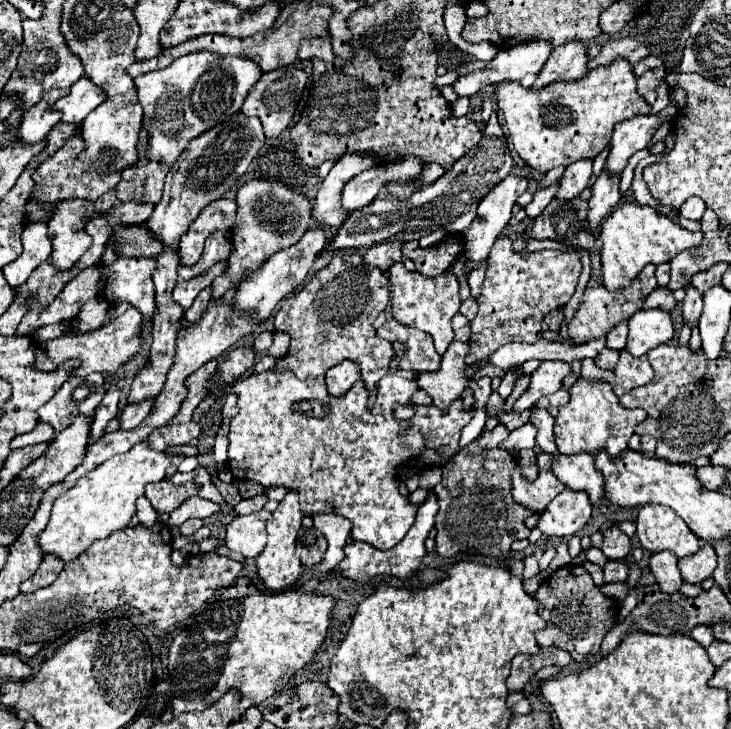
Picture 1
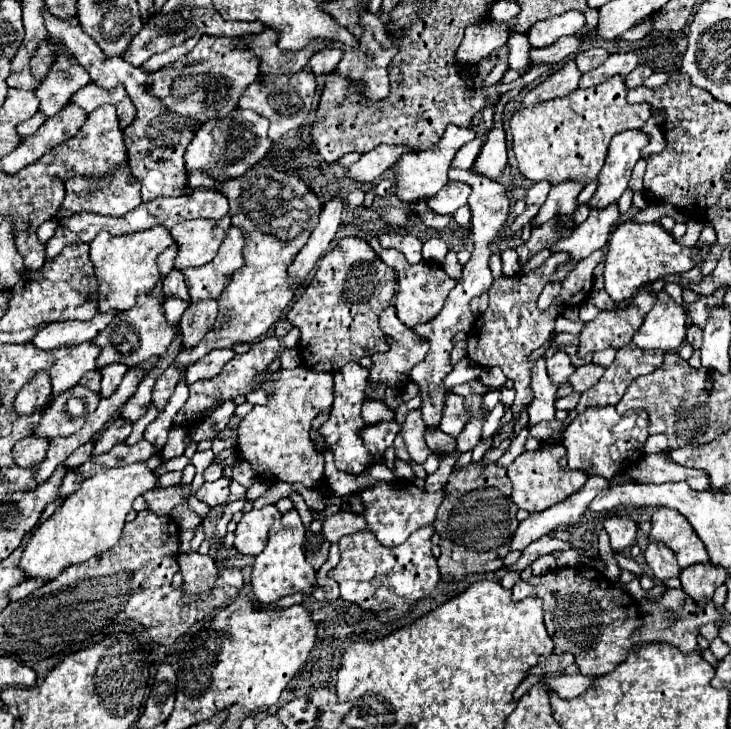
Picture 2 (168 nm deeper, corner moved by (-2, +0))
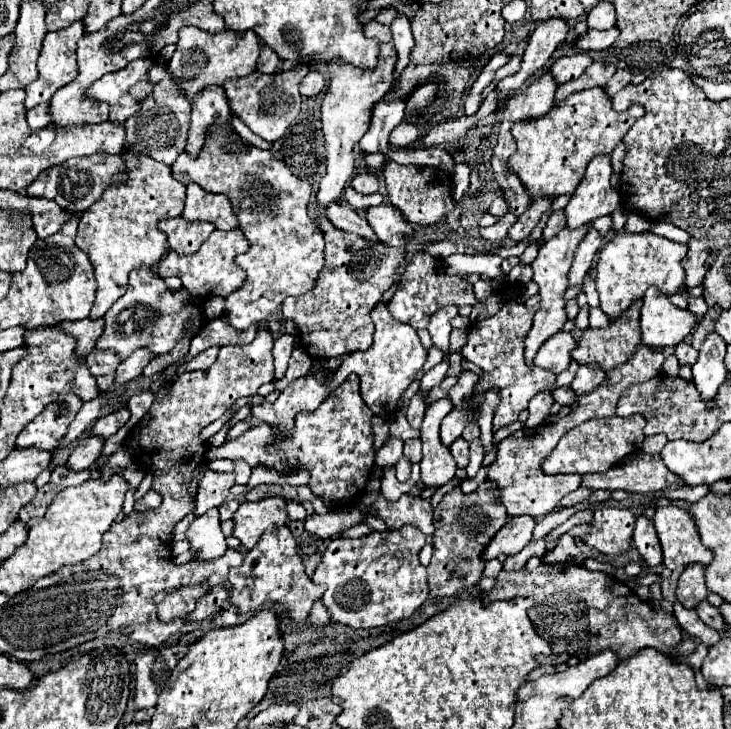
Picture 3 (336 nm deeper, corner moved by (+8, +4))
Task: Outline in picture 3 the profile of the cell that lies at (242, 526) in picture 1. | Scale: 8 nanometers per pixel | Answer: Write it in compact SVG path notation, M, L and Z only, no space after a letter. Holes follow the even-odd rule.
M264 498L258 502L242 502L234 514L232 536L242 542L244 548L254 548L260 534L272 524L284 524L288 520L286 502L282 498Z

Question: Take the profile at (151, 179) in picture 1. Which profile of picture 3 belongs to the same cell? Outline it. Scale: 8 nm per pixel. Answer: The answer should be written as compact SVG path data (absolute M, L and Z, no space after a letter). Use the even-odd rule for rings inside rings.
M154 64L148 70L148 80L154 84L154 90L140 102L140 110L124 122L124 126L126 126L124 150L134 152L134 154L146 154L154 160L160 160L160 162L172 166L174 160L178 158L178 154L184 152L192 106L186 100L186 96L182 96L182 90L170 80L164 66Z

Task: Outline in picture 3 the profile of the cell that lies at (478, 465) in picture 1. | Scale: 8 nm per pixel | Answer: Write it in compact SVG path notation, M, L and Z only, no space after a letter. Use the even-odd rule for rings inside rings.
M486 480L472 494L464 494L460 488L444 494L434 510L436 532L432 536L434 554L428 564L430 596L454 596L460 590L476 584L484 572L484 550L494 534L506 524L506 508L500 502L500 488L494 480Z

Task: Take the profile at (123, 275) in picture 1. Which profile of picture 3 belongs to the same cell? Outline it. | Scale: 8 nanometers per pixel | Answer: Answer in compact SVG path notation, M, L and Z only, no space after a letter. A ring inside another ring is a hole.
M124 152L122 156L126 156L126 168L130 168L130 184L122 184L122 188L106 188L102 200L90 206L78 224L76 246L88 254L98 282L90 320L102 318L126 292L128 274L132 270L152 268L164 258L168 240L166 234L160 232L158 222L162 218L180 216L186 199L186 186L172 180L170 166L150 160L150 156L130 156L130 152Z

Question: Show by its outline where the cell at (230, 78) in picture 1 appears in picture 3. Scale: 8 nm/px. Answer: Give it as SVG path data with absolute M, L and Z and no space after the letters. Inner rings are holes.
M186 26L180 32L180 40L176 44L176 52L172 54L172 60L166 64L166 72L172 76L172 80L186 92L186 98L192 102L208 84L224 84L226 78L240 78L248 76L256 70L260 54L260 42L254 32L220 32L210 34L194 26Z

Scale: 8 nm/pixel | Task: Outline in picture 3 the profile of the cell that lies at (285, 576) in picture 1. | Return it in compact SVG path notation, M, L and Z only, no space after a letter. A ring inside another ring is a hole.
M288 524L266 530L258 544L244 556L244 562L238 568L232 568L228 574L230 602L238 606L240 614L258 612L268 600L280 602L288 608L288 614L296 622L304 622L310 614L312 602L322 596L322 590L306 576L302 558L296 550L296 540Z

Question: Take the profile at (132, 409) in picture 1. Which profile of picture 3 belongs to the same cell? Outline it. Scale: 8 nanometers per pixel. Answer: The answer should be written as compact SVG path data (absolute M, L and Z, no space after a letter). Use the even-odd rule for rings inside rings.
M86 436L70 454L68 458L68 468L70 470L84 470L88 468L102 452L104 446L104 438L100 436Z

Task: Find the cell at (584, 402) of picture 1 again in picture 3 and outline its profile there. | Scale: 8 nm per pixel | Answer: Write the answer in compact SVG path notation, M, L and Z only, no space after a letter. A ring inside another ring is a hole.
M610 416L602 420L586 420L584 424L572 428L566 432L554 452L542 462L542 470L546 474L588 474L588 472L606 472L614 464L618 464L622 458L634 454L640 450L642 440L644 440L644 416L630 416L630 418L620 418L620 416Z

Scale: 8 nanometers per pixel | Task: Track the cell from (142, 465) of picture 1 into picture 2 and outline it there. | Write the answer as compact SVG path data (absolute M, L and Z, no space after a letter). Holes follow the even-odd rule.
M142 462L104 470L82 482L80 490L68 496L62 506L42 522L32 534L18 562L26 580L54 580L64 568L82 564L92 556L110 550L122 534L126 514L132 510L132 500L152 490L158 476L150 472Z

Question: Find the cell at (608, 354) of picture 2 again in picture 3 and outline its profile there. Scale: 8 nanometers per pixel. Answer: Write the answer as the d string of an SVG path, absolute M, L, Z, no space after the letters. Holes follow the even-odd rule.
M580 364L578 374L570 386L576 394L582 394L582 392L590 392L590 388L596 388L602 380L604 380L604 372L602 368L598 368L598 364Z

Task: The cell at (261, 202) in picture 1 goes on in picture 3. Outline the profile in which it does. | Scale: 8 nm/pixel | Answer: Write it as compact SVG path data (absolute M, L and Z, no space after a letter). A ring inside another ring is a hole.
M214 132L214 136L210 136L206 148L200 152L198 158L180 154L172 164L172 176L182 184L196 182L206 192L228 196L232 210L240 222L240 230L250 240L250 250L246 254L238 254L234 260L246 272L246 280L238 290L234 290L230 296L224 298L226 304L222 316L236 330L246 330L252 324L264 322L268 314L274 312L284 302L284 298L300 296L314 286L314 280L318 278L318 272L322 270L324 264L324 254L322 254L324 234L320 232L316 222L308 216L308 202L312 194L312 186L308 180L294 176L286 168L286 164L274 158L268 150L252 148L246 154L230 154L222 150L222 136L226 136L226 132Z

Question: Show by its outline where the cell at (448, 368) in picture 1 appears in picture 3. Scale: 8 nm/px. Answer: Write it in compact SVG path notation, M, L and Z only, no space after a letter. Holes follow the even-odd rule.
M452 408L452 410L444 416L442 426L440 426L442 442L444 442L444 444L452 444L472 420L474 420L474 414L472 414L470 410L466 410L466 408Z

